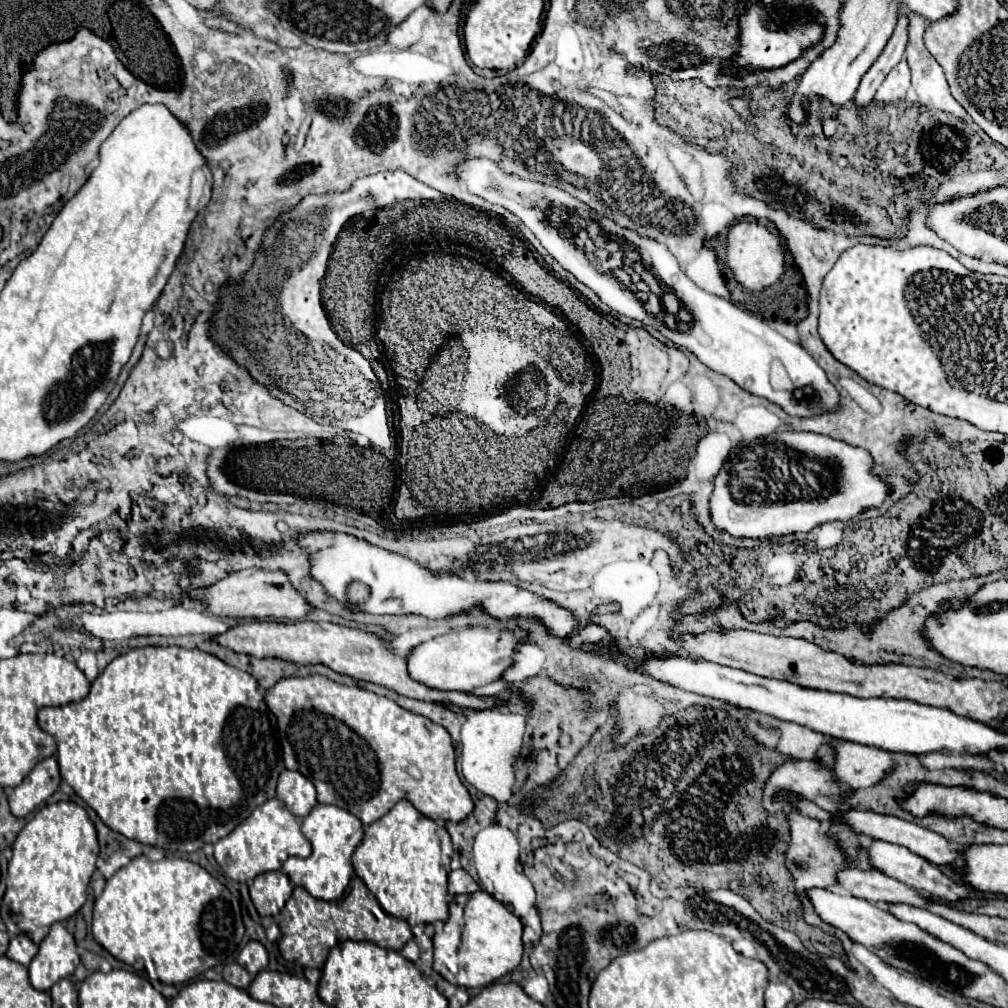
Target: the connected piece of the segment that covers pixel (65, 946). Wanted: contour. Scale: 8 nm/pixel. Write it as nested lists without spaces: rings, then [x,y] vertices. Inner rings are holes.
[[[54,923],[28,966],[29,981],[34,989],[48,991],[58,979],[70,977],[78,965],[80,957],[74,937],[62,927],[62,923]]]

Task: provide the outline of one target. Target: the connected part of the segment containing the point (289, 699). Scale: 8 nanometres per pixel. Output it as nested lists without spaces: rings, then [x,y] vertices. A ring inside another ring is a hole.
[[[320,675],[282,679],[264,699],[278,719],[286,769],[294,769],[308,779],[314,779],[320,803],[338,805],[356,815],[364,825],[386,815],[400,799],[410,801],[422,815],[434,821],[444,819],[460,823],[474,811],[474,801],[456,773],[456,749],[452,737],[442,725],[402,709],[392,699],[378,697],[360,687],[340,685]],[[410,769],[418,769],[416,777],[408,773]]]

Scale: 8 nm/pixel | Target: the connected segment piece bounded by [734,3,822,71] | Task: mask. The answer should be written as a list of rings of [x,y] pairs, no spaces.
[[[750,3],[746,13],[740,17],[740,49],[738,49],[734,65],[740,67],[740,69],[746,69],[746,71],[782,67],[788,61],[794,61],[802,53],[802,49],[816,43],[820,39],[820,35],[822,35],[822,29],[816,27],[816,25],[790,27],[788,31],[782,31],[782,27],[770,29],[768,23],[766,23],[766,9]]]

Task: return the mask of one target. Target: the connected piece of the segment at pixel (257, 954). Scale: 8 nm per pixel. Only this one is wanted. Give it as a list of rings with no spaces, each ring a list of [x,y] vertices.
[[[250,941],[238,955],[238,963],[242,967],[246,967],[246,971],[254,977],[256,973],[264,971],[268,967],[268,953],[264,949],[262,943],[258,941]]]

